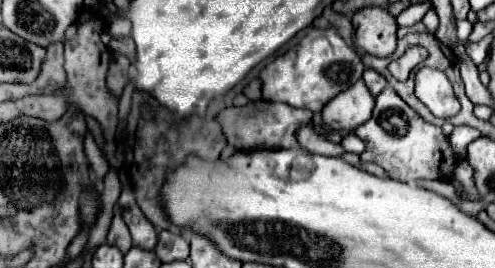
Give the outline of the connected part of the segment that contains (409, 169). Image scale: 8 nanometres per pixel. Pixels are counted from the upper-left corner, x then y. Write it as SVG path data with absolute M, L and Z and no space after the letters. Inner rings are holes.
M389 86L385 88L377 100L375 100L375 110L373 116L361 124L355 134L367 144L367 150L361 154L363 162L375 162L387 170L387 174L393 180L399 182L413 182L419 178L441 178L441 180L453 180L453 166L455 166L455 156L449 146L447 136L443 136L441 128L427 124L415 110L411 110L399 96L397 92ZM391 112L401 112L405 116L405 128L397 130L391 128Z

